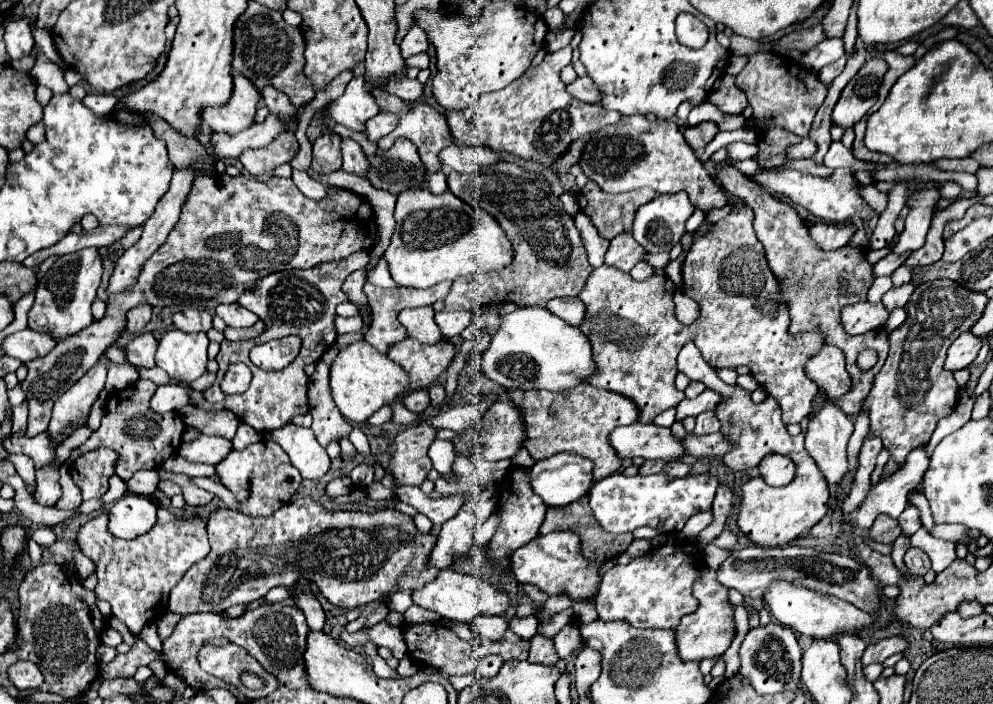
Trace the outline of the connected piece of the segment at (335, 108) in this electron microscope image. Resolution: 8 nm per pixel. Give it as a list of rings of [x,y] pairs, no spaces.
[[[355,76],[347,84],[345,94],[333,100],[331,104],[331,120],[357,132],[363,132],[365,122],[373,118],[377,112],[379,112],[379,106],[373,94],[367,90],[363,76]]]

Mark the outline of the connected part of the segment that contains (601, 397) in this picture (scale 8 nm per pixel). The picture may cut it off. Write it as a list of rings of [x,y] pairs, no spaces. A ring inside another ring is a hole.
[[[591,384],[579,386],[571,392],[547,392],[547,390],[509,392],[509,398],[525,414],[529,438],[529,442],[525,442],[525,448],[535,460],[549,458],[559,452],[579,454],[583,458],[593,460],[595,480],[601,480],[621,468],[621,458],[615,456],[615,450],[609,446],[607,436],[617,426],[637,422],[637,408],[629,398],[609,390],[595,388]]]

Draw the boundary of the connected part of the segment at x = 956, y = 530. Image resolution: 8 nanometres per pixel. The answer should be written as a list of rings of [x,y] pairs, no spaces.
[[[935,524],[931,534],[935,538],[943,538],[943,540],[949,540],[949,542],[959,542],[961,538],[965,538],[969,534],[967,528],[963,528],[961,524]]]

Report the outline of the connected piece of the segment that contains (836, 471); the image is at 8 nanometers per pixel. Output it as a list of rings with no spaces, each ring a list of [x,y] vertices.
[[[819,390],[819,394],[813,400],[811,414],[809,414],[809,426],[805,432],[805,450],[815,460],[815,464],[819,466],[823,476],[827,478],[833,492],[849,468],[849,464],[847,464],[847,440],[849,440],[851,432],[853,432],[853,422],[847,418],[847,414],[843,414],[841,408],[835,408],[835,404],[831,400],[827,400],[823,390]]]

